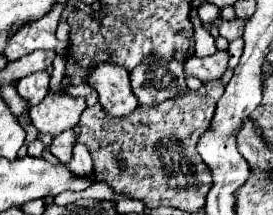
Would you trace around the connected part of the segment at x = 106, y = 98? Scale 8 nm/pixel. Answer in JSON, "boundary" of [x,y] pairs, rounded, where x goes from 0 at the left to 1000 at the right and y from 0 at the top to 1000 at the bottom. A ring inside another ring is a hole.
{"boundary":[[[366,298],[337,326],[330,400],[359,428],[381,512],[425,549],[476,530],[505,474],[476,409],[469,335],[425,298]]]}

